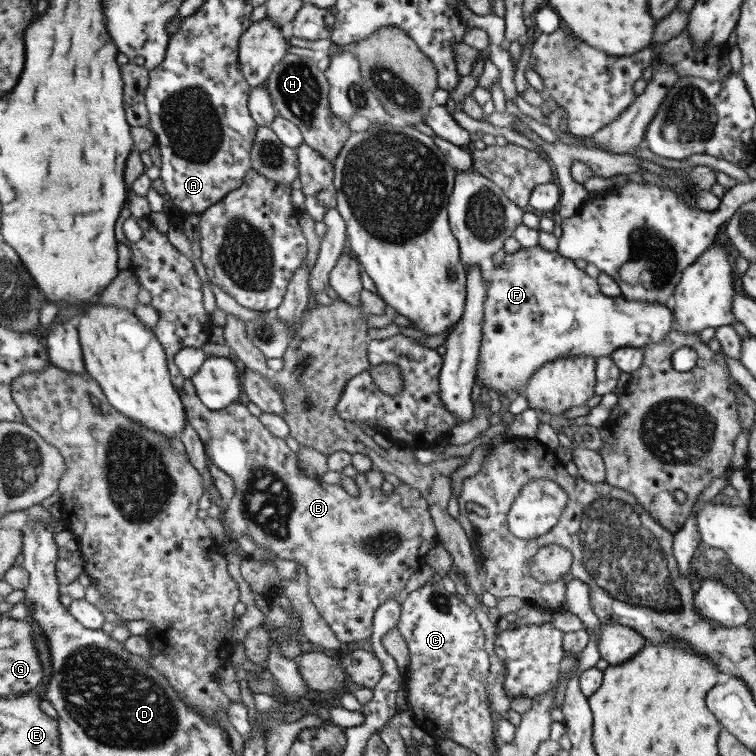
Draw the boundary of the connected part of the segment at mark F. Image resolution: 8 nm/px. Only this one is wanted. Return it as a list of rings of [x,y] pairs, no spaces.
[[[541,246],[529,248],[529,250],[519,249],[515,253],[506,254],[503,264],[499,264],[499,266],[494,264],[493,268],[483,270],[483,277],[485,277],[489,288],[487,288],[487,302],[485,302],[485,316],[482,326],[482,348],[480,352],[480,366],[477,367],[477,380],[479,380],[481,386],[495,389],[497,394],[503,393],[513,396],[515,391],[519,391],[519,394],[524,394],[525,387],[529,386],[529,381],[533,379],[533,373],[535,373],[539,367],[543,367],[545,364],[554,362],[559,358],[572,358],[573,356],[593,356],[594,358],[611,357],[616,350],[619,349],[628,347],[643,349],[644,346],[649,346],[649,342],[651,342],[651,344],[659,344],[659,342],[663,342],[663,340],[667,338],[667,334],[675,330],[675,311],[673,311],[671,304],[633,301],[627,300],[623,296],[609,297],[609,295],[606,295],[601,290],[598,279],[589,276],[585,270],[577,268],[572,258],[567,258],[558,250],[545,250],[545,248]]]

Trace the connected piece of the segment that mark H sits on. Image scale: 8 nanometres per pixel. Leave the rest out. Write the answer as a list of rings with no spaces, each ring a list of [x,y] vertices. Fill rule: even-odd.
[[[287,54],[284,61],[275,66],[265,87],[271,94],[279,115],[301,130],[304,143],[319,152],[325,161],[329,160],[334,164],[353,131],[349,130],[349,124],[333,113],[329,79],[319,70],[317,58]]]

